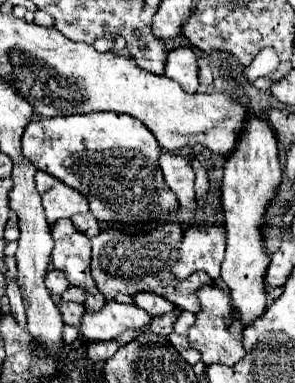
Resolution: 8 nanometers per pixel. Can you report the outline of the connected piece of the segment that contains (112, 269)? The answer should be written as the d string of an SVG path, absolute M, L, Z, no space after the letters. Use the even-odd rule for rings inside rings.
M178 211L162 215L158 219L136 219L138 223L126 223L126 233L120 229L102 231L92 239L92 279L106 301L112 301L118 293L136 295L142 291L156 293L184 311L198 313L198 289L212 285L214 281L206 273L190 275L188 279L176 279L170 269L178 255L182 241L182 217Z

